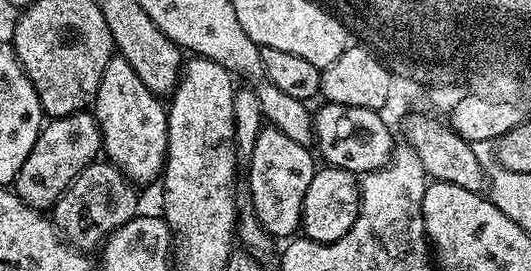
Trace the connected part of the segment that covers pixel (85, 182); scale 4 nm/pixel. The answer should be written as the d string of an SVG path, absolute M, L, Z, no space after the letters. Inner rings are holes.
M89 164L54 203L52 223L66 243L73 244L79 250L90 250L93 244L101 245L107 236L124 226L124 222L139 215L138 192L139 189L114 164Z

